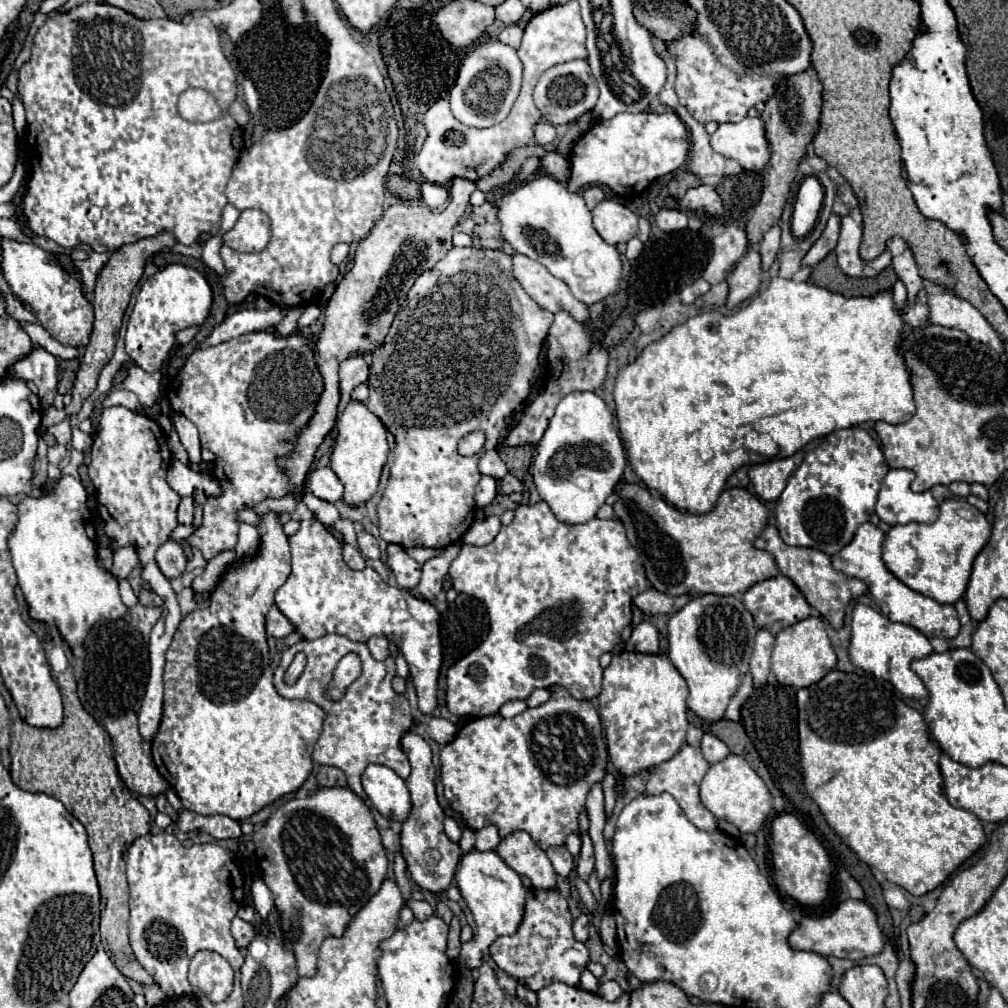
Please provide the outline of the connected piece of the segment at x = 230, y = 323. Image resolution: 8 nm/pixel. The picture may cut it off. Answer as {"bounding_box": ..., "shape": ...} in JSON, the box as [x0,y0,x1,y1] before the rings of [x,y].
{"bounding_box":[199,306,285,348],"shape":[[[275,306],[271,310],[241,310],[231,316],[227,316],[201,344],[199,348],[211,348],[221,342],[227,342],[231,338],[255,332],[255,330],[267,330],[277,326],[285,318],[285,310]]]}

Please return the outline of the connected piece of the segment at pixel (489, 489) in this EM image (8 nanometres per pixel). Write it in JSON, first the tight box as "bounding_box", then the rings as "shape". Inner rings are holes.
{"bounding_box":[475,476,497,508],"shape":[[[481,476],[479,484],[477,484],[477,492],[475,492],[475,504],[479,508],[485,508],[493,502],[495,496],[497,496],[497,480]]]}

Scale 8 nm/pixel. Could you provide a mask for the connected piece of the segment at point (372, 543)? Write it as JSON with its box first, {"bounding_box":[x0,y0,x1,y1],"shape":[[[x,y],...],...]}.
{"bounding_box":[357,530,379,558],"shape":[[[363,530],[363,532],[357,534],[357,542],[359,542],[359,550],[363,552],[363,556],[379,558],[379,546],[377,546],[377,540],[375,540],[373,534]]]}

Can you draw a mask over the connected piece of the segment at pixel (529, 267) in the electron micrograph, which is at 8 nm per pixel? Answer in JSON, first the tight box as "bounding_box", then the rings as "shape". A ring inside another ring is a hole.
{"bounding_box":[513,254,589,322],"shape":[[[513,254],[513,276],[523,286],[523,290],[545,310],[557,312],[567,310],[575,320],[583,322],[589,310],[583,302],[575,300],[569,286],[555,278],[541,262],[531,260],[523,254]]]}

